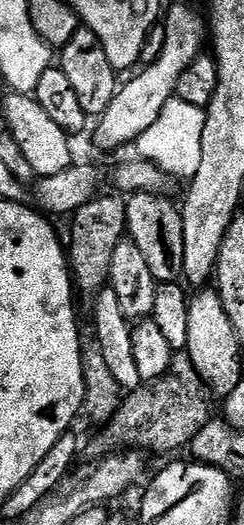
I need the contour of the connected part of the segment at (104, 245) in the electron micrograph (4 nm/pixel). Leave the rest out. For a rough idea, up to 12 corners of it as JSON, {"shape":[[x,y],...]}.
{"shape":[[100,194],[73,215],[77,284],[103,291],[129,231],[125,195]]}

